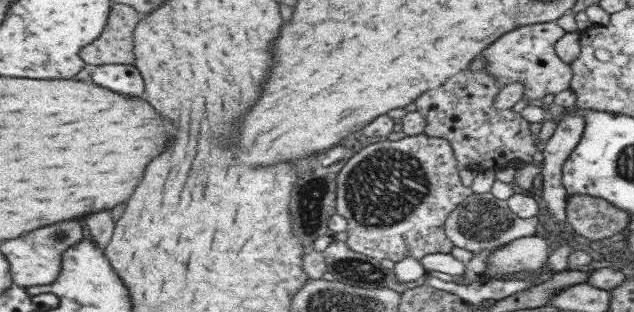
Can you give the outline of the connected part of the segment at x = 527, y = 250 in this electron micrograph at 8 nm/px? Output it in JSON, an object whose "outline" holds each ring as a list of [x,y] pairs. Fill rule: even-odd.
{"outline":[[[537,236],[520,237],[489,253],[485,268],[495,274],[511,276],[515,272],[539,271],[547,259],[545,239]]]}

